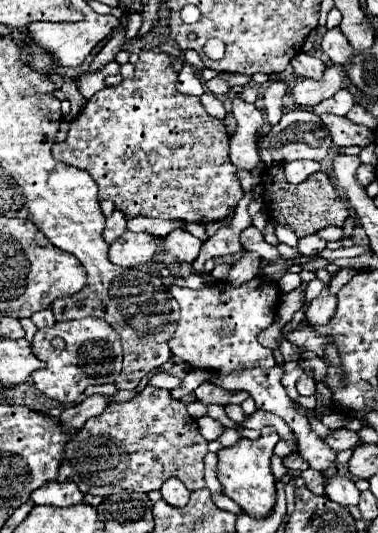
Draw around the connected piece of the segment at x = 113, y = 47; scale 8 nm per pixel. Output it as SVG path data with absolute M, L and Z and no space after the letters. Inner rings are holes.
M119 28L119 30L113 34L113 38L111 38L111 40L101 48L101 52L95 56L89 72L99 70L99 68L105 66L107 62L113 62L113 60L115 60L115 54L123 48L123 44L125 44L125 28Z

